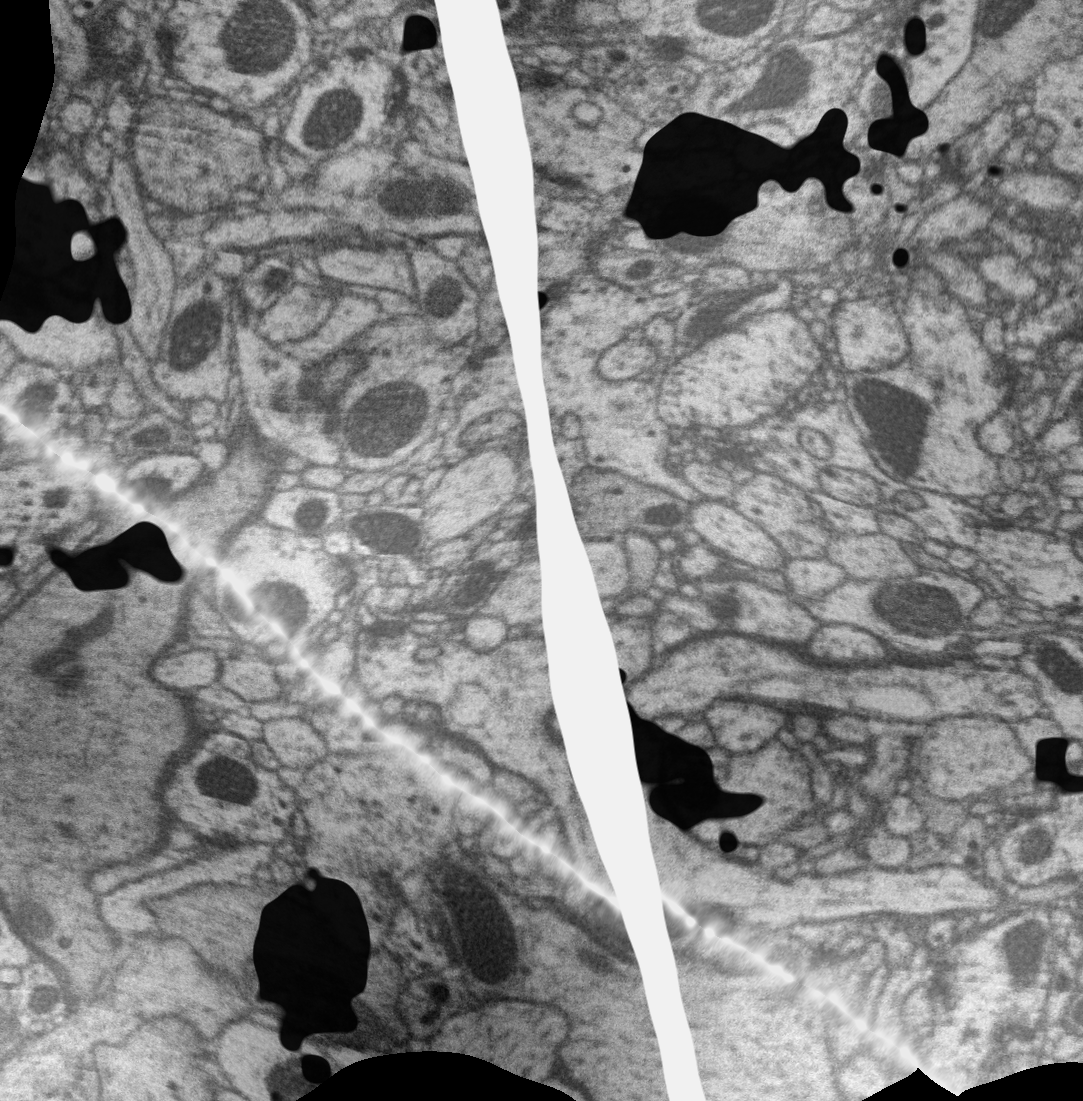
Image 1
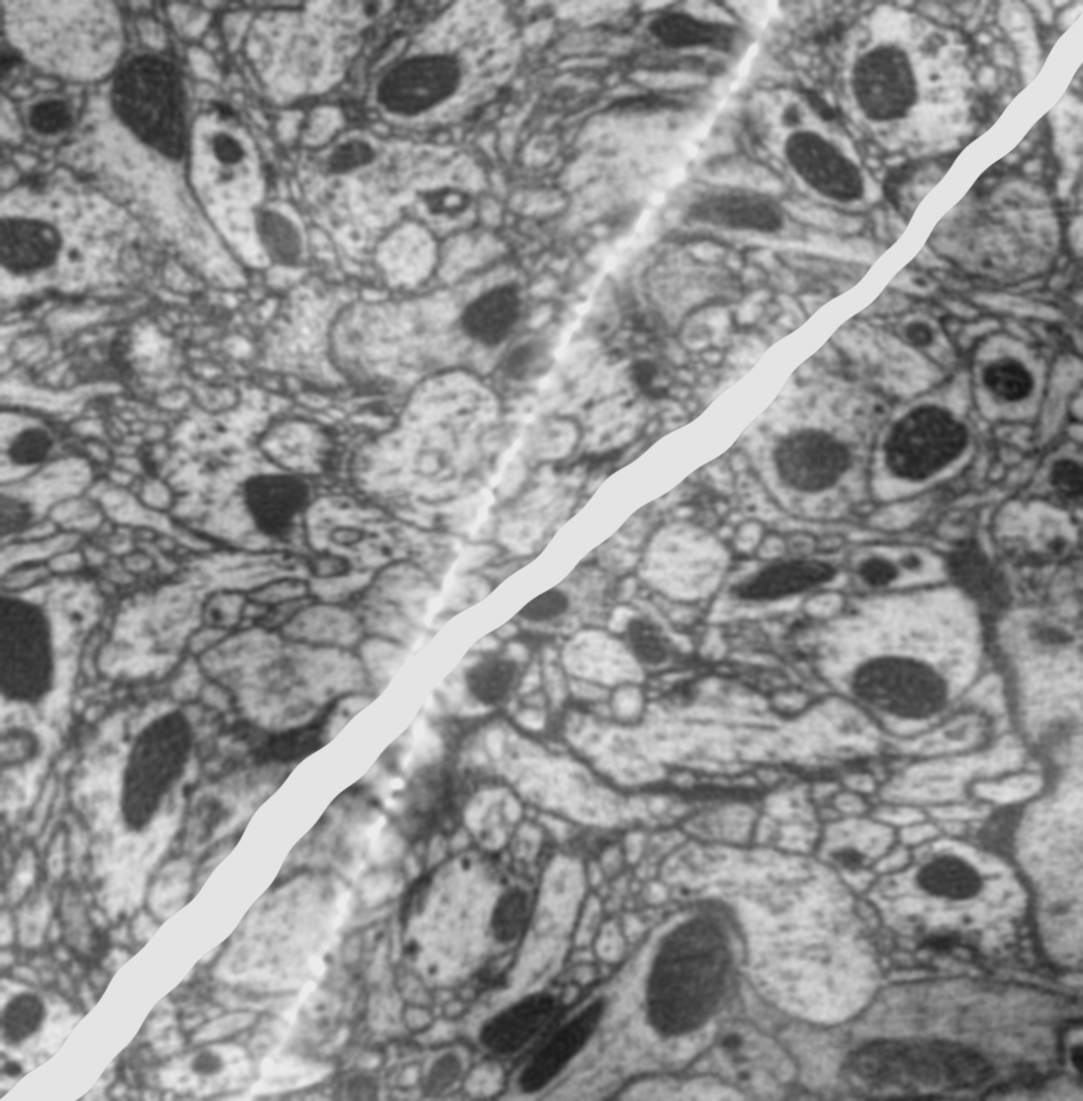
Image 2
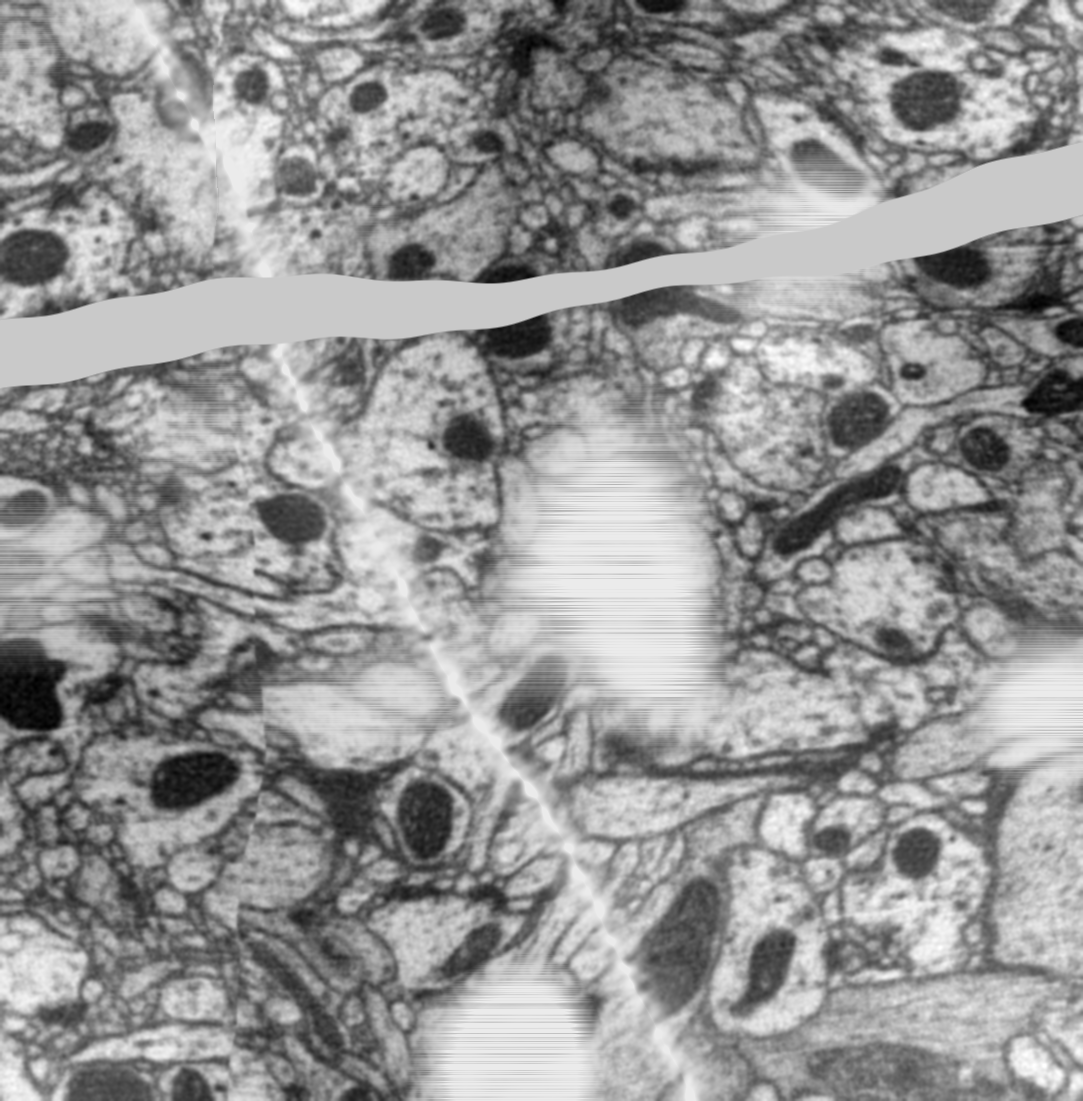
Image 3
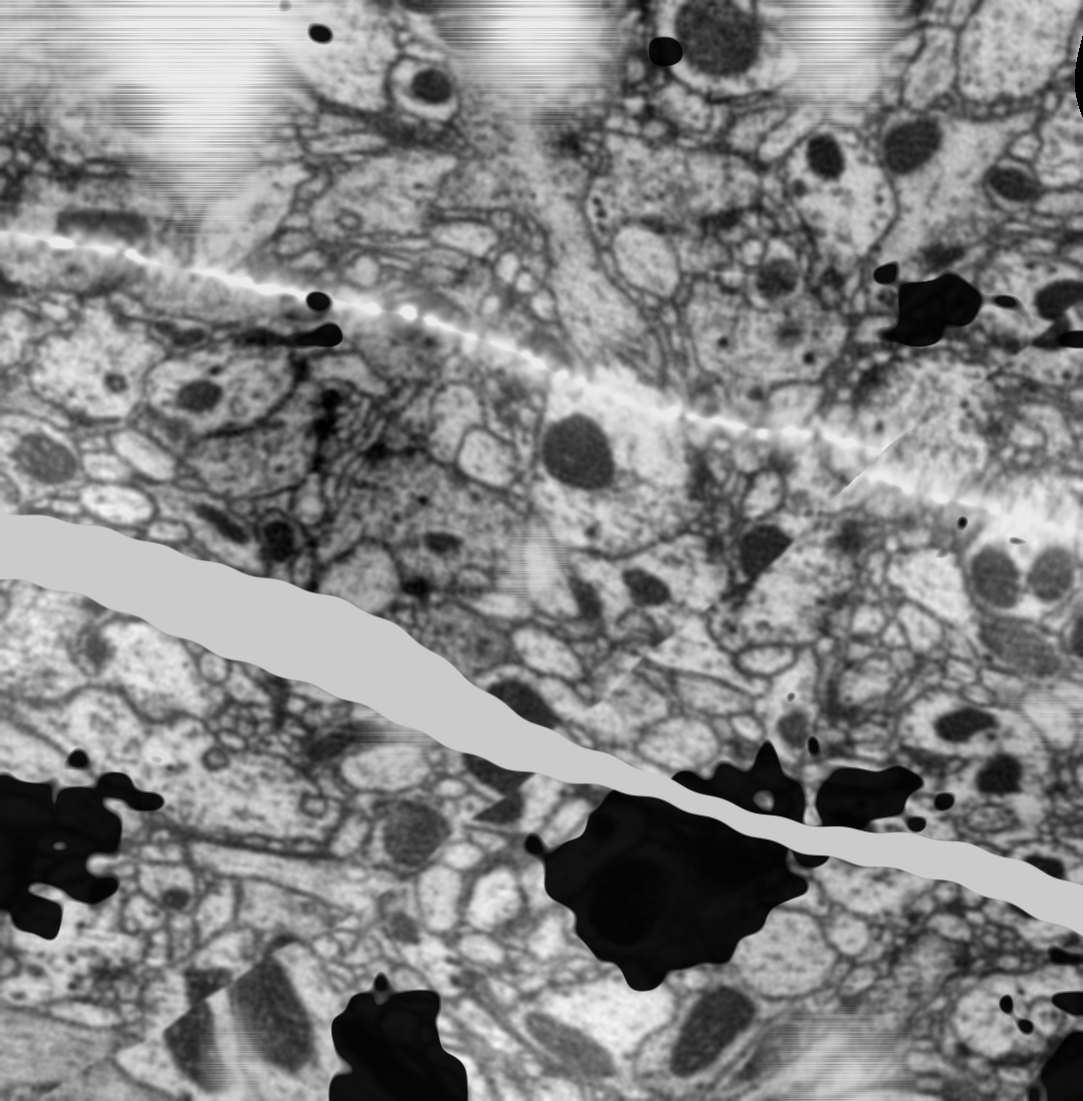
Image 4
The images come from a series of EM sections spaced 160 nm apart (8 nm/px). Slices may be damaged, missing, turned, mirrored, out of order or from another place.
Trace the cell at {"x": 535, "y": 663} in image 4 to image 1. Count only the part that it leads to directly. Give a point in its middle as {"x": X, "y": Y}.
{"x": 732, "y": 534}

